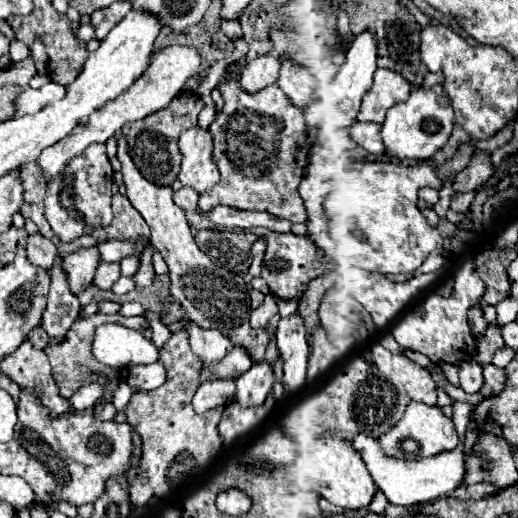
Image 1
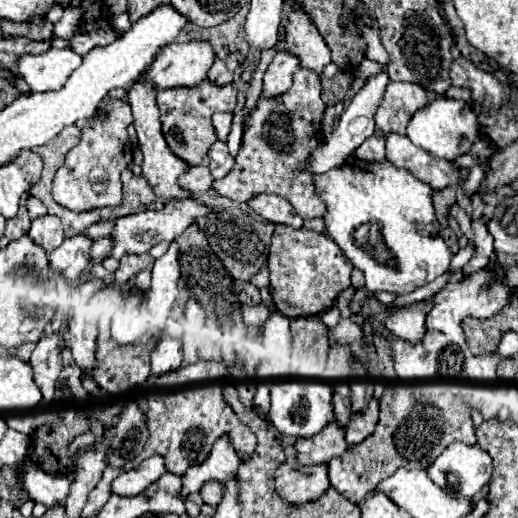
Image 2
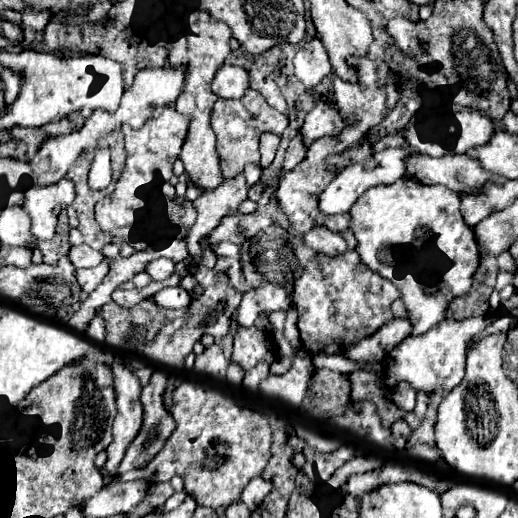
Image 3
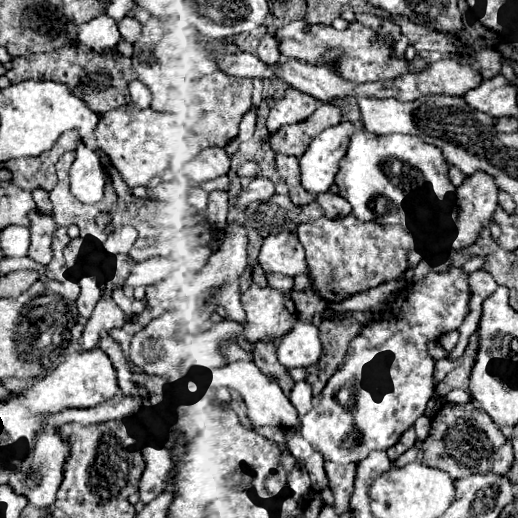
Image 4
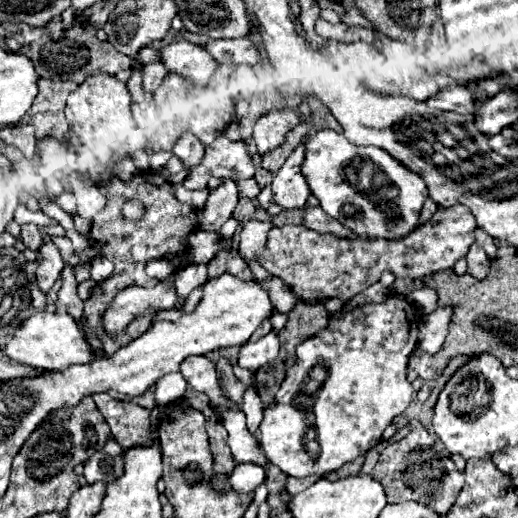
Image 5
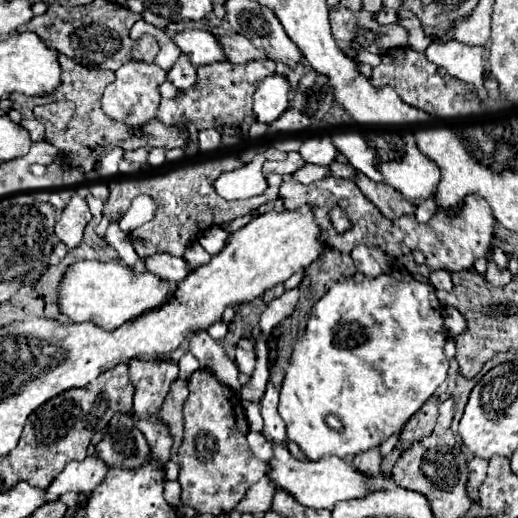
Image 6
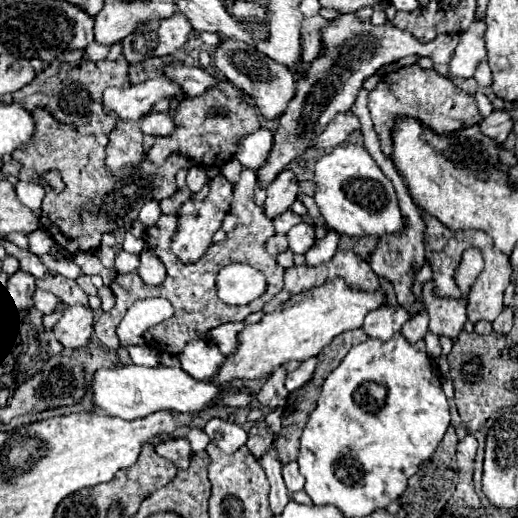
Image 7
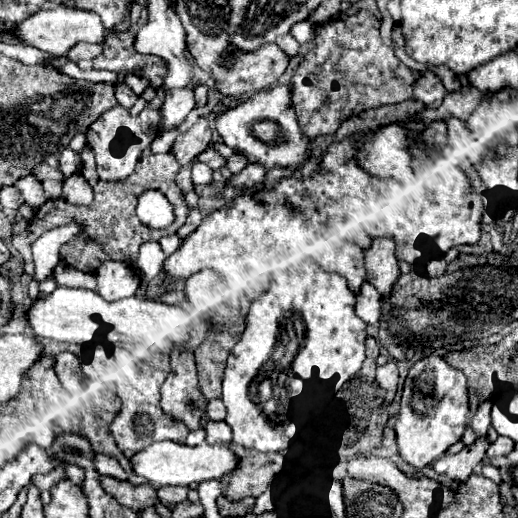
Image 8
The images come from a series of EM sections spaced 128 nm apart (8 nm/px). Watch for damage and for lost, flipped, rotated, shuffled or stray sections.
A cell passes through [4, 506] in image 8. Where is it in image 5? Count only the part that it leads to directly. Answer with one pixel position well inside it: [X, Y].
[86, 503]

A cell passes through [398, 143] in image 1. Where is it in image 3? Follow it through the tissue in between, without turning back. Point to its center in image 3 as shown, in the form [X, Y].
[509, 155]

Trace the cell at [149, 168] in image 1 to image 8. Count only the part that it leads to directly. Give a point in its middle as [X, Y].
[119, 54]

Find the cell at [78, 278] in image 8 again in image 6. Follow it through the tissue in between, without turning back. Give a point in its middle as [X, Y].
[122, 244]

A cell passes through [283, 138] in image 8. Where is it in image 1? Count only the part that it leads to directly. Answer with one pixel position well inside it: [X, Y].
[370, 213]

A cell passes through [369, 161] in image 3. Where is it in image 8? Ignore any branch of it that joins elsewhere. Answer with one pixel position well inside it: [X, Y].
[201, 175]

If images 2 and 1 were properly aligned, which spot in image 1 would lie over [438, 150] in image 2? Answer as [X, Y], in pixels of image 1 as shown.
[415, 140]

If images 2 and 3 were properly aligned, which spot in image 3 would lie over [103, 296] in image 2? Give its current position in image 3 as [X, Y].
[141, 300]

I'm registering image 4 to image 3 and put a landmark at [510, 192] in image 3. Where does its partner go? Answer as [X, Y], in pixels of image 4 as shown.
[493, 131]

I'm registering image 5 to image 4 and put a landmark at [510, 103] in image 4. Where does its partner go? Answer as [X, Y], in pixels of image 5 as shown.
[498, 127]

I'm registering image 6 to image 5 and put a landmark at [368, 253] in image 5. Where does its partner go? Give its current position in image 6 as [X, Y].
[397, 219]

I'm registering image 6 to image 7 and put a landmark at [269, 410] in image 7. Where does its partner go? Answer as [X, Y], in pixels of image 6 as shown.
[251, 336]

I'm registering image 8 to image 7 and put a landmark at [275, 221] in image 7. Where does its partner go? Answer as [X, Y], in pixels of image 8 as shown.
[196, 151]

